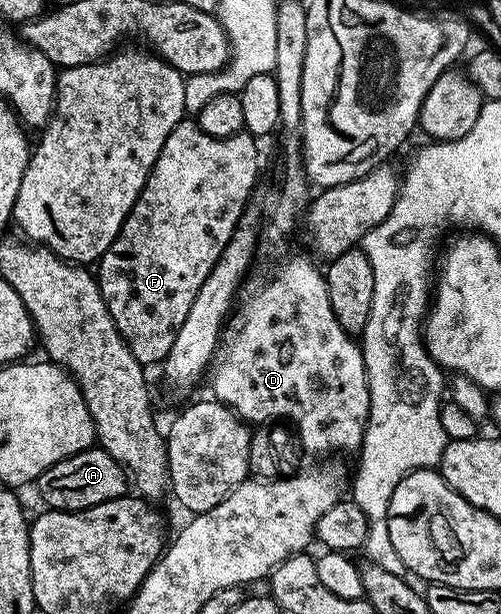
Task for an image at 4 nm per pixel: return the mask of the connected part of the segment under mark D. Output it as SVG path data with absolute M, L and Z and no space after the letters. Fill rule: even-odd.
M293 254L269 274L252 277L240 289L237 312L228 317L215 361L209 367L209 382L211 378L214 401L234 408L248 423L271 424L278 418L288 418L299 433L300 444L309 453L335 456L338 450L358 451L362 447L369 420L369 380L362 345L337 324L324 271L312 258Z

